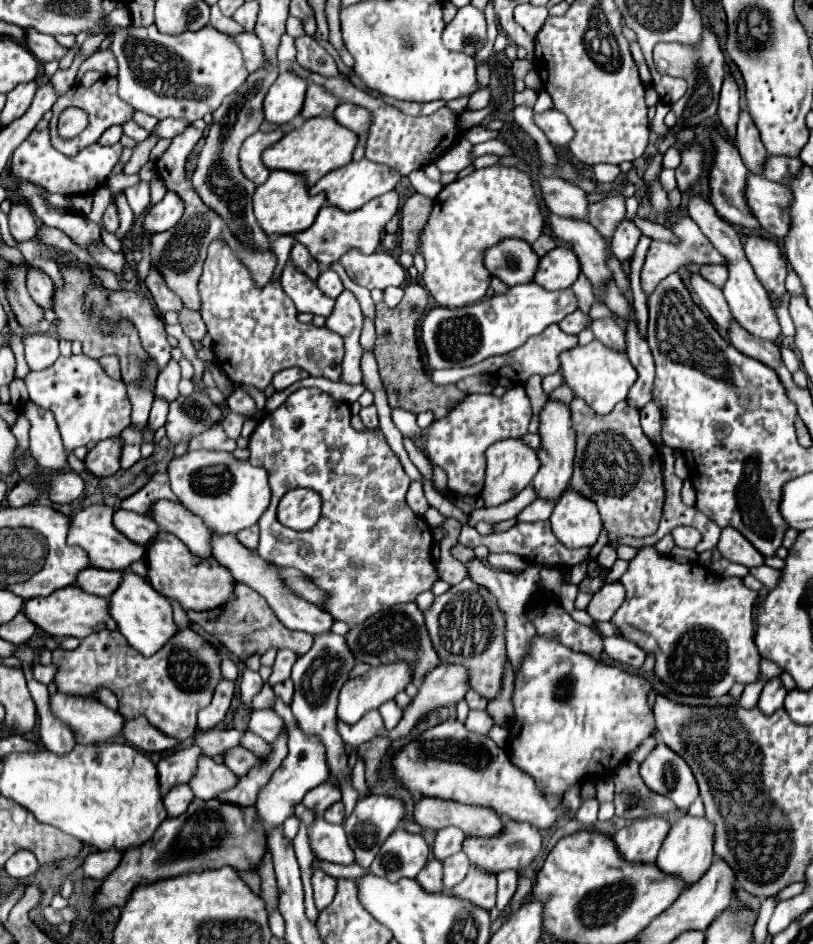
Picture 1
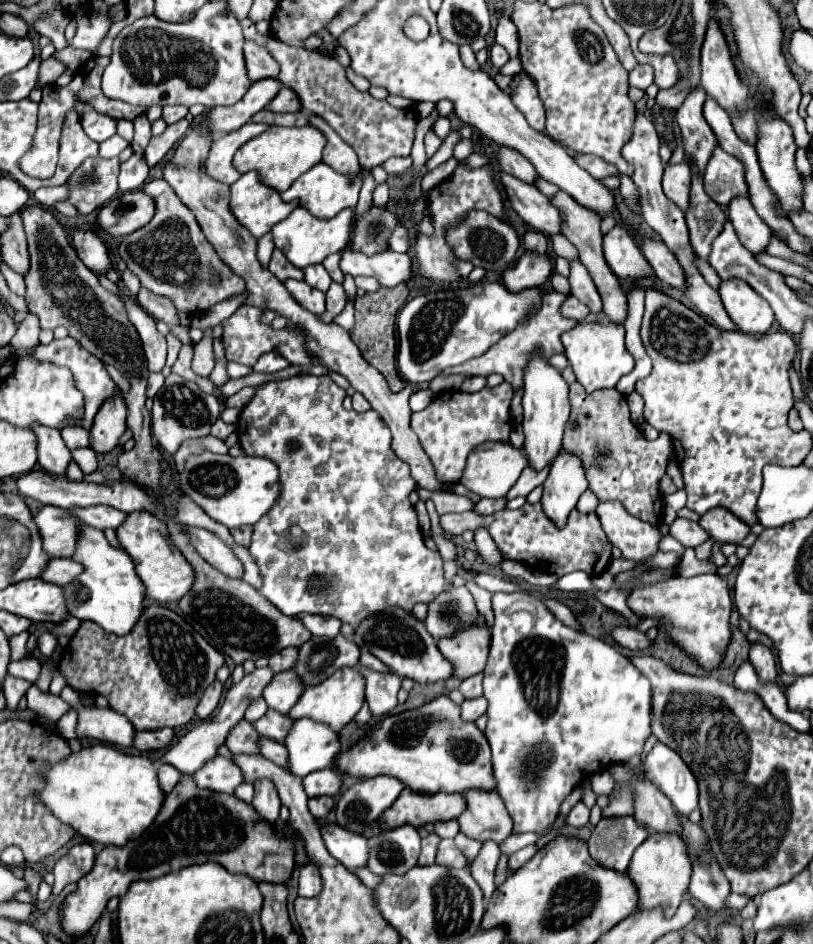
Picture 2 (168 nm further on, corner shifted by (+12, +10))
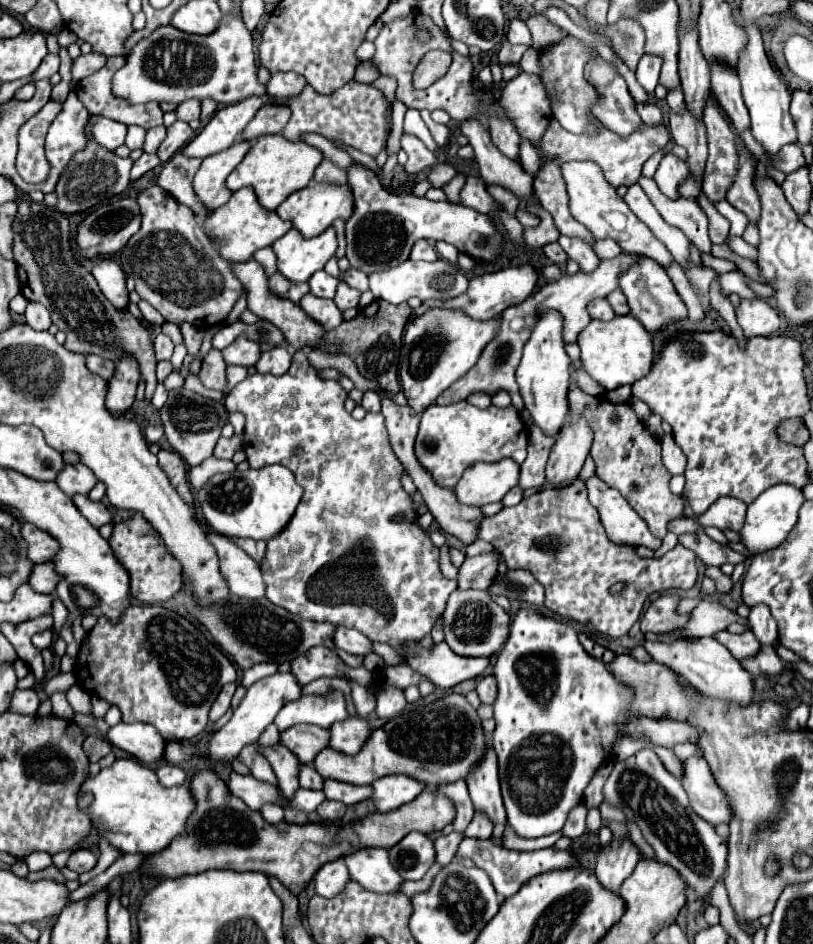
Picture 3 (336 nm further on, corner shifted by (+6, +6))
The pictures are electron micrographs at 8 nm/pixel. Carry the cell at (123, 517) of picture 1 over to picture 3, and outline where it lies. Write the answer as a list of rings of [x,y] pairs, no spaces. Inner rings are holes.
[[[74,496],[72,498],[76,508],[82,512],[82,516],[94,526],[94,528],[100,528],[104,524],[112,524],[112,514],[108,510],[108,506],[104,502],[92,502],[88,496]]]

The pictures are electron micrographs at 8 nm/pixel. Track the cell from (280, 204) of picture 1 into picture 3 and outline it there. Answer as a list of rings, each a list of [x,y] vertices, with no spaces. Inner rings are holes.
[[[250,186],[236,190],[222,208],[216,208],[212,212],[210,220],[202,222],[202,226],[208,232],[208,236],[218,240],[218,246],[220,246],[218,252],[228,262],[250,260],[256,250],[274,244],[278,236],[284,236],[292,228],[292,224],[288,220],[282,220],[274,210],[262,208],[262,204],[258,204],[258,198]]]

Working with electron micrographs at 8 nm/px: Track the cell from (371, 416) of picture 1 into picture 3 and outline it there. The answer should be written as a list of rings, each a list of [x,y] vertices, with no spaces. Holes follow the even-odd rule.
[[[368,390],[368,392],[364,392],[360,406],[362,406],[366,412],[380,412],[380,396],[378,396],[376,392]]]

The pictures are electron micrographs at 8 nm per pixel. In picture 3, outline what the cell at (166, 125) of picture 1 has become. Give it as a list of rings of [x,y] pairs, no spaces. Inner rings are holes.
[[[186,100],[182,104],[178,104],[176,108],[176,118],[182,122],[192,122],[200,116],[200,104],[198,100]]]

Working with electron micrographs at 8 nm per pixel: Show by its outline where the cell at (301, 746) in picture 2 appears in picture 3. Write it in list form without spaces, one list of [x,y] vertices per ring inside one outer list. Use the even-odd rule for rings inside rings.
[[[352,716],[346,722],[336,722],[330,726],[328,748],[346,754],[356,754],[370,734],[372,734],[372,726],[368,724],[368,720],[360,720]]]

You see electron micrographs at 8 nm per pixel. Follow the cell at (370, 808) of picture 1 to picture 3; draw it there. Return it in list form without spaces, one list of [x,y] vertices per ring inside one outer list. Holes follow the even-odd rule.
[[[396,774],[396,776],[384,776],[378,778],[372,784],[372,804],[378,812],[390,812],[396,810],[402,804],[412,802],[426,786],[410,776]]]

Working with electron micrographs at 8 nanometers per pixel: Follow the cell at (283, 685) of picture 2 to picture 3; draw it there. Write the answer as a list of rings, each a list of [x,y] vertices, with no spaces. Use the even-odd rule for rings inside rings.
[[[318,678],[318,680],[312,680],[310,684],[304,684],[302,686],[302,694],[328,694],[330,690],[342,690],[346,700],[348,700],[348,712],[350,716],[356,714],[354,706],[352,706],[352,700],[350,700],[350,686],[346,684],[346,680],[338,680],[338,678]]]

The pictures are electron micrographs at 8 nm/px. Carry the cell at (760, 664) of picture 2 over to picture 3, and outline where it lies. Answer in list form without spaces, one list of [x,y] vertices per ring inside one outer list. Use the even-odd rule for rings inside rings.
[[[758,604],[750,610],[750,616],[748,616],[748,622],[750,622],[750,628],[752,628],[752,634],[758,638],[758,642],[762,646],[772,646],[776,640],[778,640],[778,632],[776,632],[776,622],[768,610],[768,606],[764,604]]]

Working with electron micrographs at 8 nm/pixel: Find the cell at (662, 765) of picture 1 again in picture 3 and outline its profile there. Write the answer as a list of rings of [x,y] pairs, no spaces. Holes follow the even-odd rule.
[[[690,756],[682,762],[684,778],[682,786],[688,794],[690,808],[710,824],[720,824],[730,820],[730,806],[724,792],[718,788],[706,760]]]

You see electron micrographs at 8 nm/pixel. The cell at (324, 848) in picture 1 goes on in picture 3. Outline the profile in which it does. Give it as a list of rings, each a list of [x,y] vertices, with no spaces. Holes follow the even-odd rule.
[[[358,848],[344,856],[352,880],[372,892],[396,892],[402,878],[392,868],[386,848]]]

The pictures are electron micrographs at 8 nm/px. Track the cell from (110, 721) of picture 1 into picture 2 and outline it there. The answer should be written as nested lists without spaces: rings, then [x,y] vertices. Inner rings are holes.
[[[82,708],[78,714],[78,738],[92,738],[104,744],[132,748],[136,728],[124,716],[112,708]]]

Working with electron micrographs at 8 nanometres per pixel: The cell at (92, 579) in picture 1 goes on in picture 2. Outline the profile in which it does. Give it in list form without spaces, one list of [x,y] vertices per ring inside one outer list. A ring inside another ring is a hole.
[[[60,558],[60,560],[48,560],[40,578],[44,582],[64,586],[68,584],[68,580],[74,580],[80,572],[82,572],[80,564],[76,564],[72,558]]]

